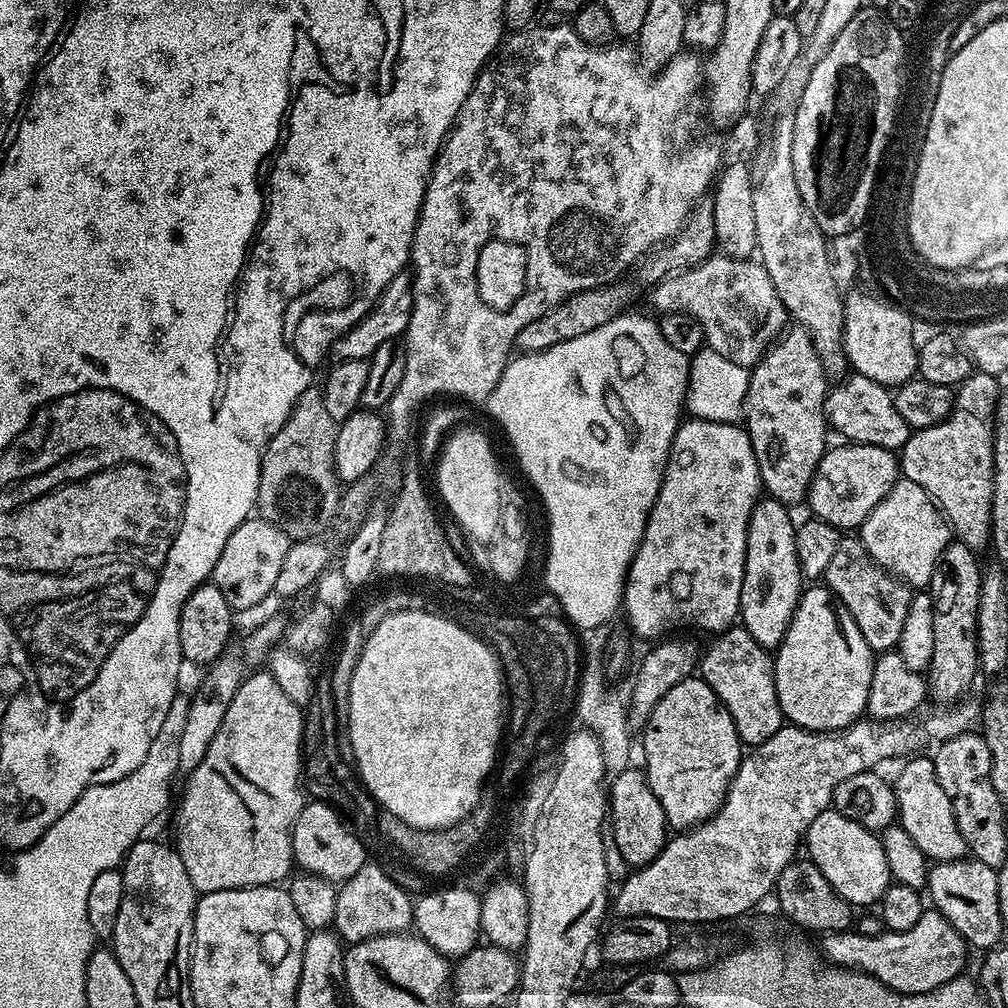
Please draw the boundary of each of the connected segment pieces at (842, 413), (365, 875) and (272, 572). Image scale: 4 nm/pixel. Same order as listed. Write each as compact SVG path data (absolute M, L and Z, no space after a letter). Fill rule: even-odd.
M853 375L848 376L852 384L843 384L833 387L829 391L824 402L824 415L831 427L836 428L849 441L853 436L860 436L860 432L864 432L864 420L868 420L868 444L870 446L882 446L883 448L891 448L899 450L903 448L906 441L912 437L913 429L909 428L906 418L902 418L902 414L898 414L895 395L883 384L873 382L868 384L870 378L864 377L863 380L855 380Z
M365 862L362 870L358 870L358 874L354 874L339 885L338 910L336 911L334 931L341 941L347 942L349 945L369 940L375 936L389 936L395 932L407 933L413 927L413 907L413 897L405 892L402 886L398 886L387 871L383 872L378 865L372 864L372 862Z
M250 518L230 534L226 546L222 546L222 554L214 566L210 580L222 590L222 598L234 610L252 608L260 604L269 595L273 595L278 582L278 570L286 559L289 546L288 536L278 526L263 518Z

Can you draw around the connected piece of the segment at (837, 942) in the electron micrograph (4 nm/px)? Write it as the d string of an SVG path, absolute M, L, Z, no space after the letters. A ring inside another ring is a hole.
M926 910L915 926L905 932L885 930L881 936L863 936L849 930L833 932L823 937L822 956L829 965L851 968L875 976L887 988L906 994L922 994L957 979L968 960L968 941L950 926L941 912Z

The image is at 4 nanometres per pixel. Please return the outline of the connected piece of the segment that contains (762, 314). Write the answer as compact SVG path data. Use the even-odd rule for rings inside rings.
M713 254L693 268L665 276L651 285L650 292L657 313L689 312L702 326L707 347L749 370L780 339L790 320L778 290L774 290L774 282L770 282L770 274L756 258L736 260Z

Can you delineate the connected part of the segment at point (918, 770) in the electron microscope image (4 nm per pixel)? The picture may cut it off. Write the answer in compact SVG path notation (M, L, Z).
M921 754L905 759L900 773L894 779L896 790L896 810L898 822L914 838L918 850L928 857L929 861L945 864L951 860L962 860L969 855L966 838L962 838L962 830L958 830L958 822L954 818L954 806L950 798L946 798L946 790L936 781L935 759L928 760Z

